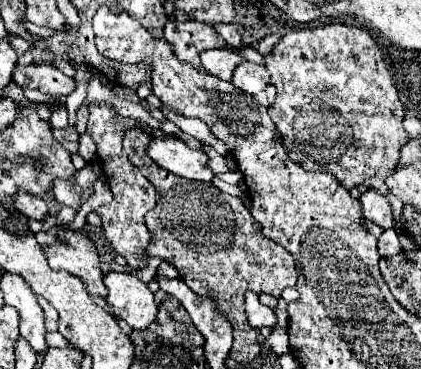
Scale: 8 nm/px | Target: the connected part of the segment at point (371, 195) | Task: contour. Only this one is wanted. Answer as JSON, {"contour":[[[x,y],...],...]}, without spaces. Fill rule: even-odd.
{"contour":[[[366,191],[360,197],[362,203],[362,217],[368,221],[374,221],[382,229],[392,229],[394,227],[394,217],[392,217],[392,207],[384,195],[378,191]]]}

